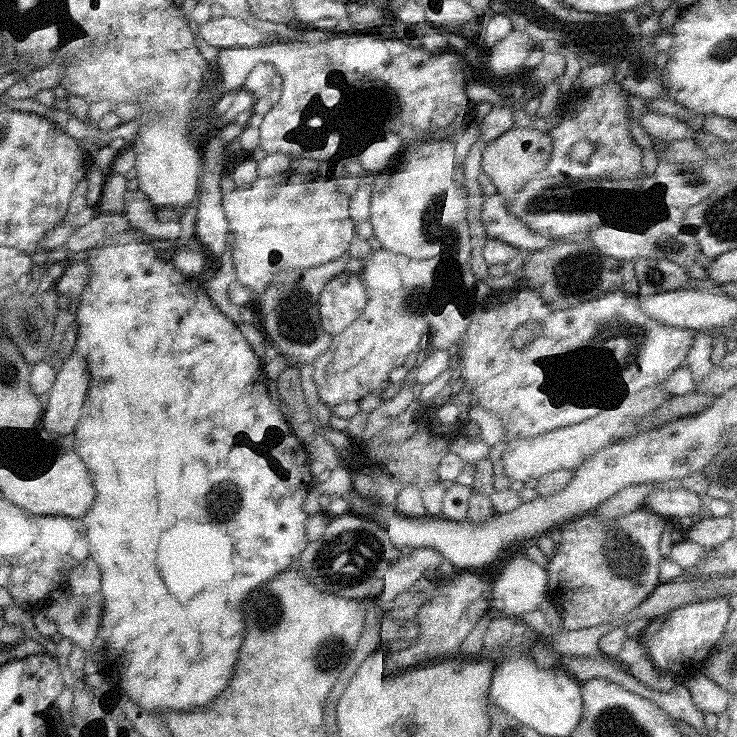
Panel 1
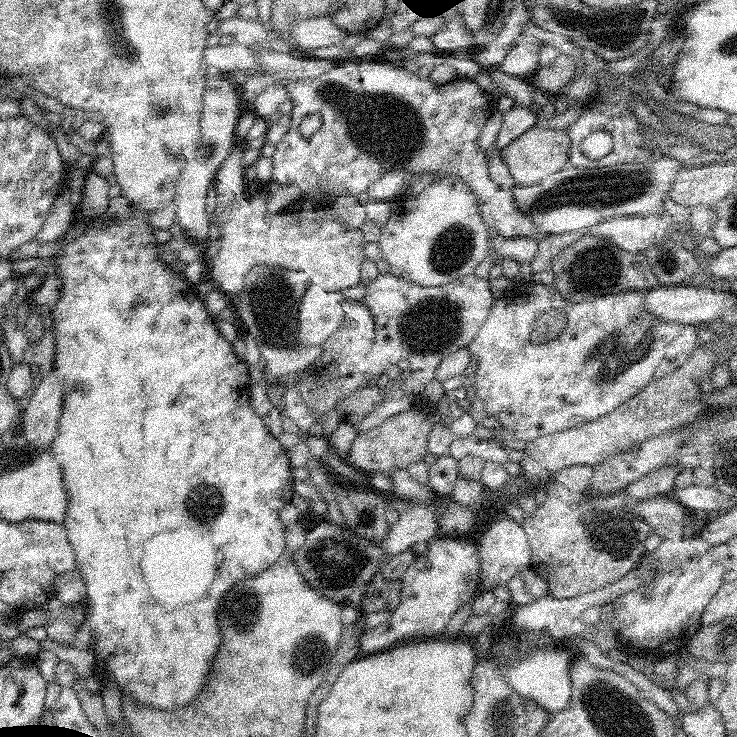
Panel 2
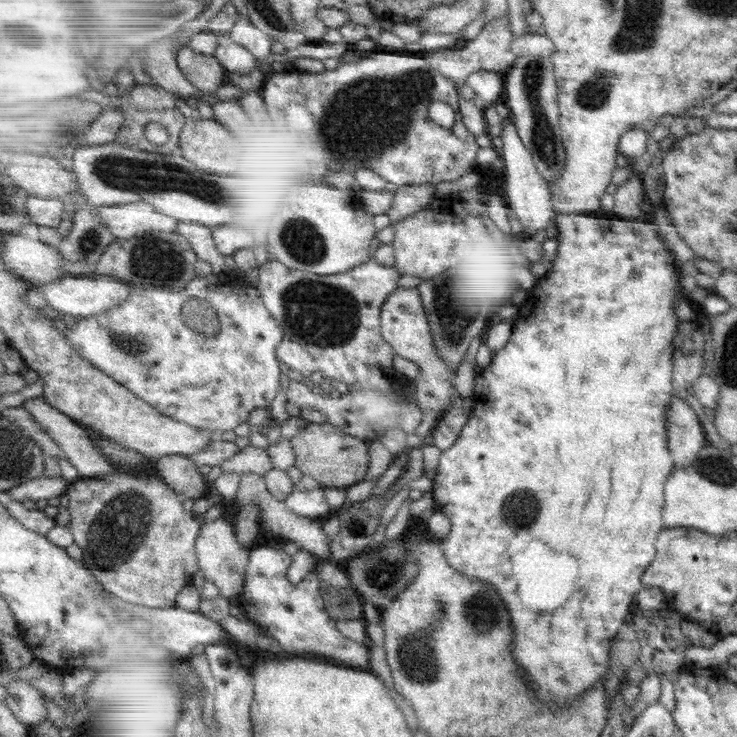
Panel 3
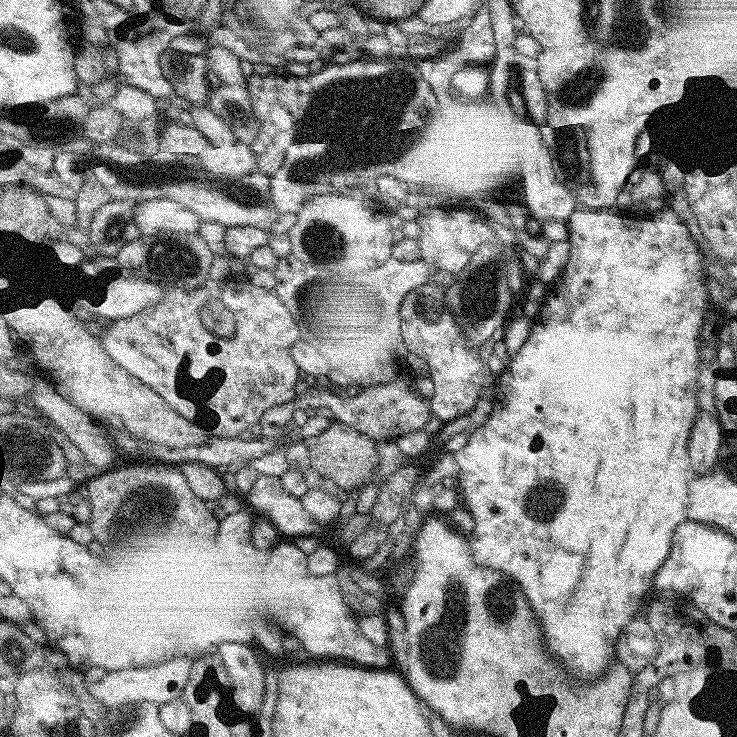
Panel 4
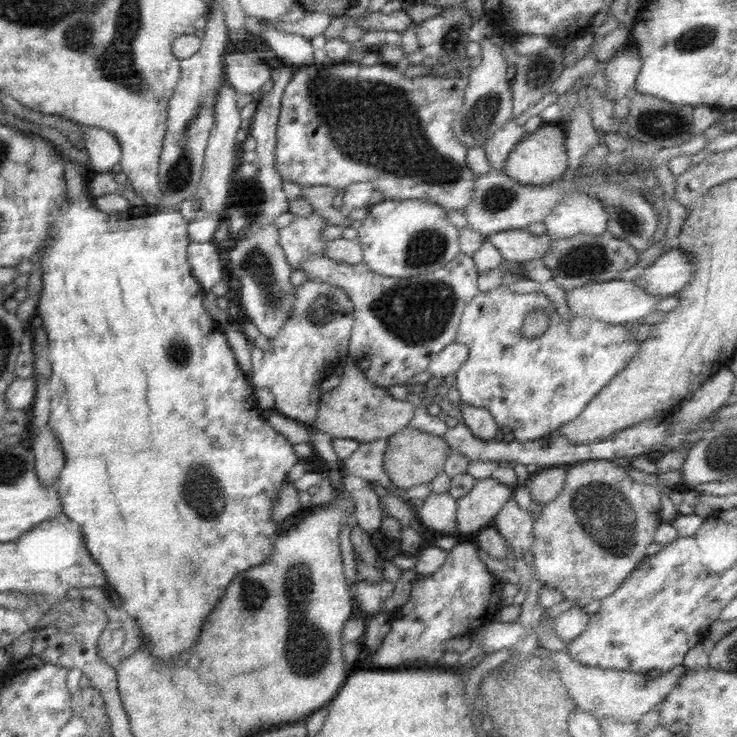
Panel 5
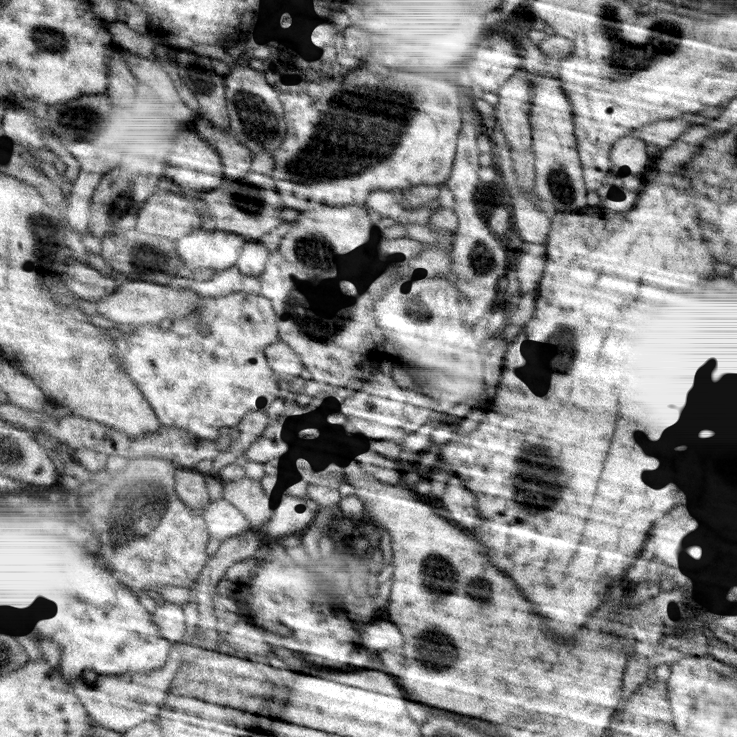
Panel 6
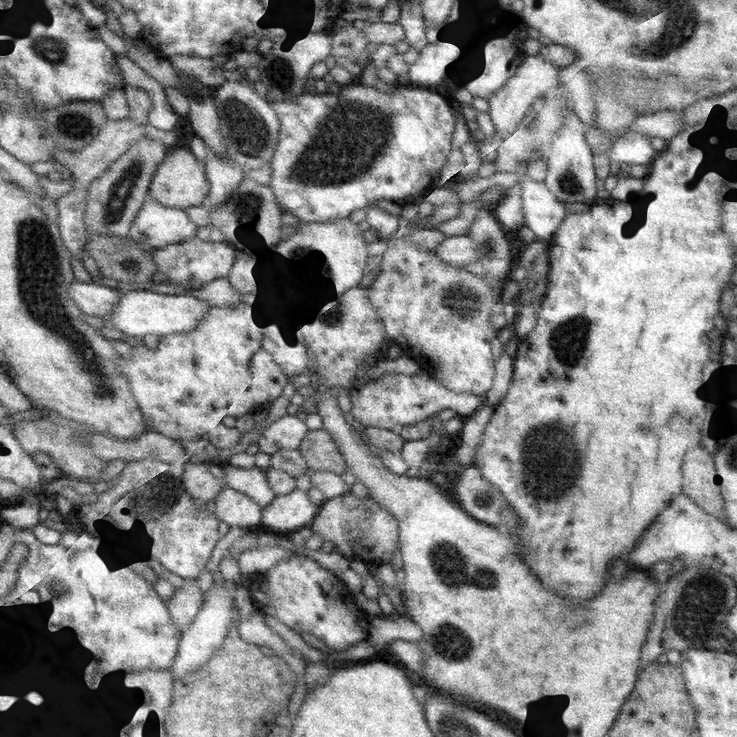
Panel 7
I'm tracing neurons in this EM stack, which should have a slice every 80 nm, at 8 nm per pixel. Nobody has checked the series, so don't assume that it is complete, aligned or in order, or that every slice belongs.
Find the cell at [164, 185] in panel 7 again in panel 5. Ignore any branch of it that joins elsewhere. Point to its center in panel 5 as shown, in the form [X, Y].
[538, 159]

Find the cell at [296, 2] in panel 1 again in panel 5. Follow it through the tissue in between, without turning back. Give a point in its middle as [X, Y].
[257, 0]

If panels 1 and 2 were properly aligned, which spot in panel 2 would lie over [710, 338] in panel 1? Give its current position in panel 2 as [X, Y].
[727, 332]

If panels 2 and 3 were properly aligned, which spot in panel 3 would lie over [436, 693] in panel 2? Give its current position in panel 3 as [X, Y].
[285, 704]

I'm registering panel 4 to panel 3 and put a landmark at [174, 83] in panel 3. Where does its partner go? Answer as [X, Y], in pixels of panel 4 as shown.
[157, 84]

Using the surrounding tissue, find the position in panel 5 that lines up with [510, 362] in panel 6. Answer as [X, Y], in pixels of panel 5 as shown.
[226, 362]

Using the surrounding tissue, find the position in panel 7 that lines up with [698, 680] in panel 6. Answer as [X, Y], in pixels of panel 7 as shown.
[708, 671]

